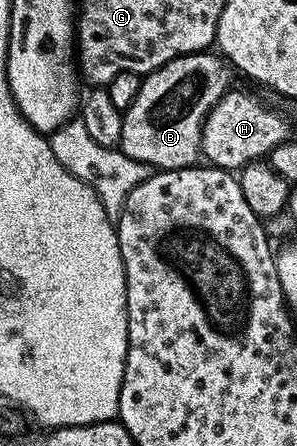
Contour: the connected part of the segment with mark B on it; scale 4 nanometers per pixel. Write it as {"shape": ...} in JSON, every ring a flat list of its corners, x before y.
{"shape":[[205,50,179,56,166,62,166,66,147,73,142,79,138,94,130,102,130,106,123,111,124,121,122,122,122,138,118,145,119,151,138,162,147,164,152,170,193,167,202,156,200,150,202,126,213,106,230,90,228,72,230,73,230,65,223,55,212,50]]}

